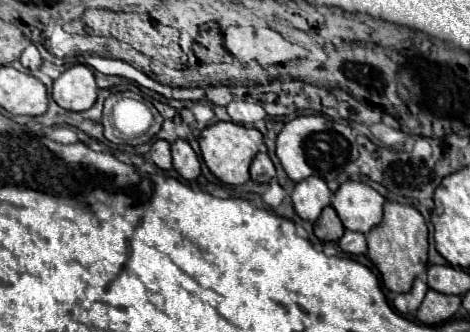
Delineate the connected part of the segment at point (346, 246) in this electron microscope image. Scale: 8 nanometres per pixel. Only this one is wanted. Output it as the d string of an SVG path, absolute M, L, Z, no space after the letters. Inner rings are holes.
M345 231L345 235L339 239L339 247L347 253L353 253L353 255L367 253L365 235L359 233L359 231Z

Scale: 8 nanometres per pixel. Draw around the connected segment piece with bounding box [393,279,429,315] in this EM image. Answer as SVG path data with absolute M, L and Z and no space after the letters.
M415 279L411 291L395 295L395 299L393 299L395 309L397 309L401 315L413 315L413 313L419 309L419 305L421 305L427 289L429 289L427 283L423 283L421 279Z

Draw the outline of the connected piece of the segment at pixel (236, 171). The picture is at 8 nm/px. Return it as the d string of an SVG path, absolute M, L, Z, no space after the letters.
M217 121L205 127L199 137L199 149L205 165L217 179L229 185L241 185L249 181L249 165L257 155L257 151L260 151L262 144L263 135L257 129L247 129L231 121Z

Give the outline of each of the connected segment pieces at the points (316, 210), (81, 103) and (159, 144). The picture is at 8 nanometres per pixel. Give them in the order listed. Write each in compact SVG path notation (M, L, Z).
M313 175L307 177L305 181L297 183L291 197L293 197L293 207L297 211L297 215L305 221L317 221L317 217L321 215L323 207L327 207L331 203L331 191L327 187L327 183Z
M73 65L59 75L51 91L55 103L67 111L85 111L97 99L95 75L87 65Z
M155 141L153 145L151 145L151 161L157 165L157 167L161 167L161 169L171 169L173 165L171 165L171 151L169 151L169 143L167 141Z

